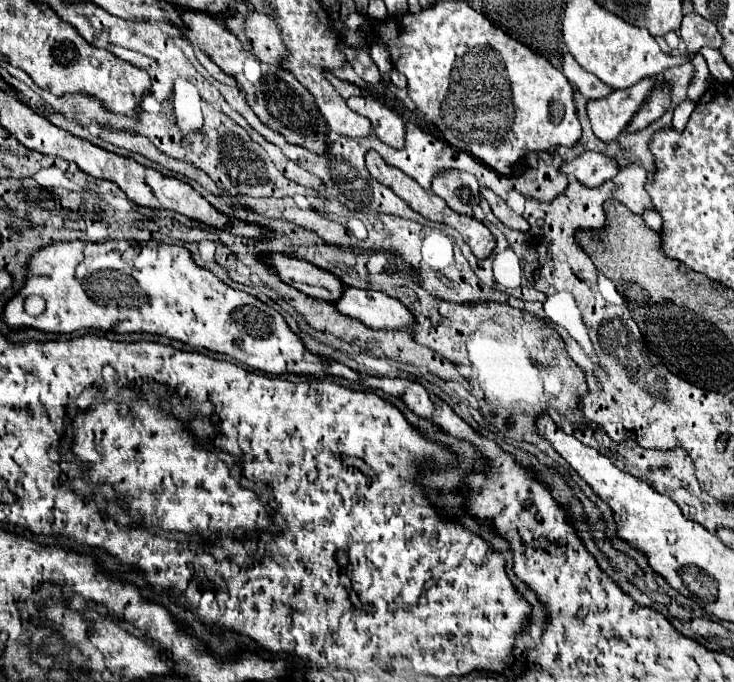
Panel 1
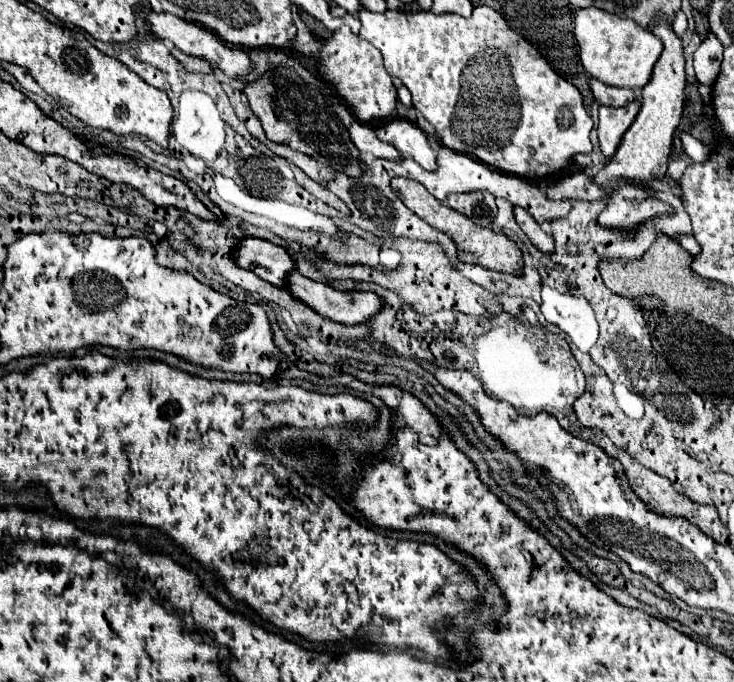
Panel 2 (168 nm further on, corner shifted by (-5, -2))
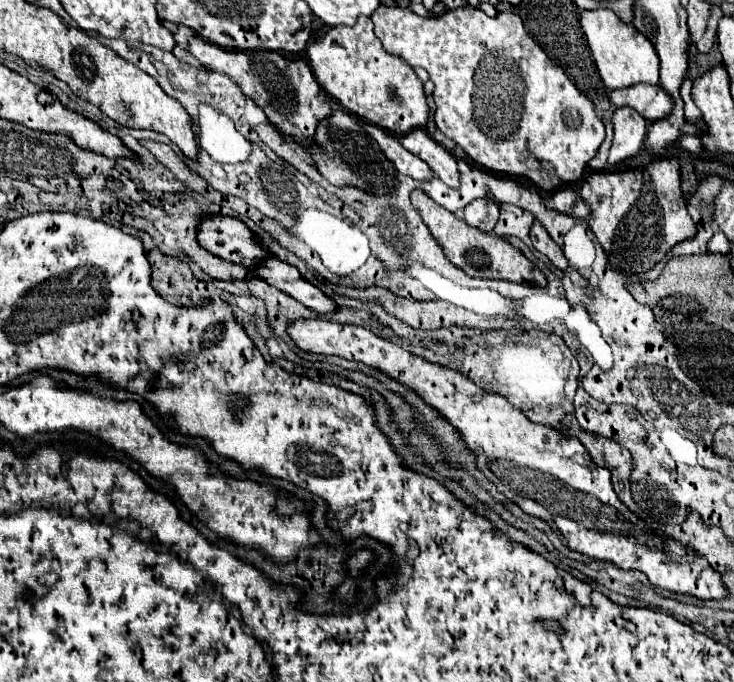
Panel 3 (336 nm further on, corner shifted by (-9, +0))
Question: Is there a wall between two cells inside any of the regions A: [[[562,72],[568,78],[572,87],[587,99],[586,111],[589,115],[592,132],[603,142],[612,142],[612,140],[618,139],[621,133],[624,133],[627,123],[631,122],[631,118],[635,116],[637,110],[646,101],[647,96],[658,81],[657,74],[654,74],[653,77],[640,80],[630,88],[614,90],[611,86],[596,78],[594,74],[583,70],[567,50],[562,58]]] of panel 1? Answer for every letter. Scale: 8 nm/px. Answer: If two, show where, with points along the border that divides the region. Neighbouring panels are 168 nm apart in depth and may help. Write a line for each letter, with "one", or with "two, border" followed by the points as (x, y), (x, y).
A: two, border (614, 90), (604, 97), (587, 100)

